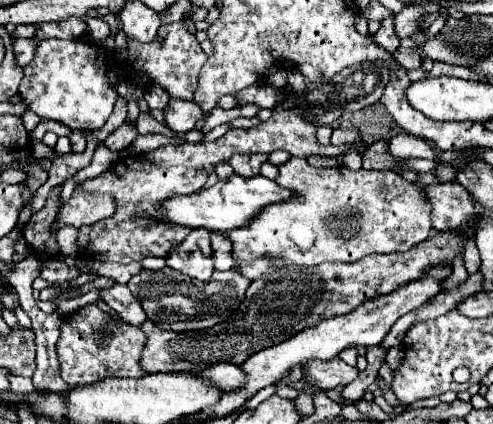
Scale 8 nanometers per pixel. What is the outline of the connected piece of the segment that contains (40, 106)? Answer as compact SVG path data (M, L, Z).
M44 39L40 41L32 63L28 63L26 67L18 95L24 97L28 109L40 115L40 119L54 119L70 129L102 129L118 101L118 91L108 79L110 68L116 64L116 59L111 61L110 53L108 55L105 49L100 49L96 43L90 43L86 39Z

